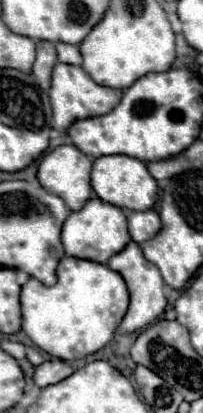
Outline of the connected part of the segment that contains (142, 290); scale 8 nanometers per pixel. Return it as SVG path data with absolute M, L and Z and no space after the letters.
M130 241L120 253L116 253L108 261L108 267L124 277L124 281L128 285L128 291L130 291L130 307L128 307L128 311L126 311L126 315L124 315L124 319L122 319L118 329L122 333L136 333L136 331L152 325L164 313L164 307L166 307L164 281L162 281L162 275L160 275L158 267L144 259L140 247L134 241Z

